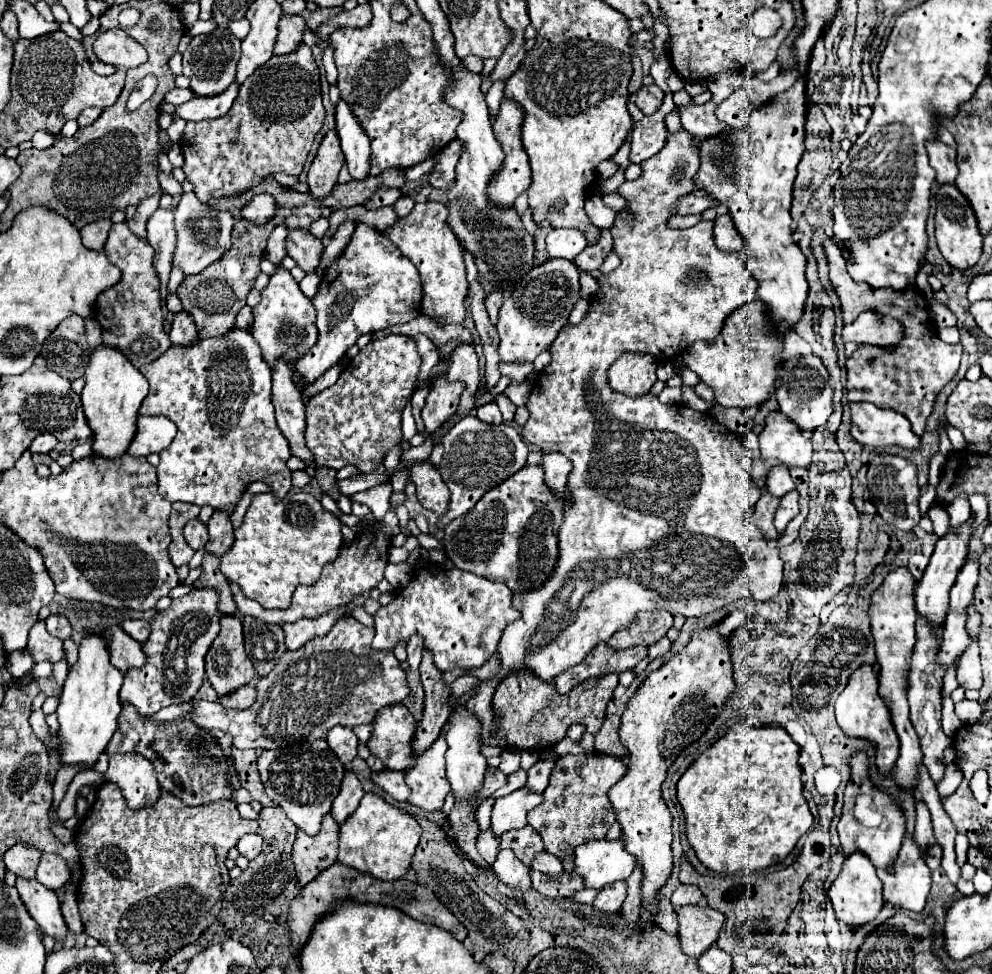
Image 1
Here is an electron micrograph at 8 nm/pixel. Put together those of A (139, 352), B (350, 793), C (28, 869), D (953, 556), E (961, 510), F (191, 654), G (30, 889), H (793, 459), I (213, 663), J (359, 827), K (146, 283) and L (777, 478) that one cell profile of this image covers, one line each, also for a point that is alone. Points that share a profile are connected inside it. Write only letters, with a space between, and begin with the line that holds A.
A K
B
C
D
E
F
G
H
I
J
L

